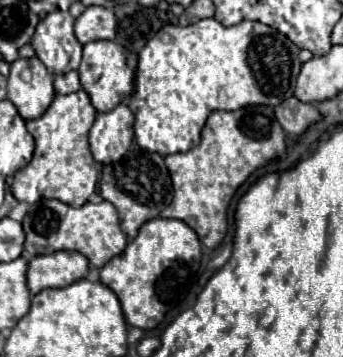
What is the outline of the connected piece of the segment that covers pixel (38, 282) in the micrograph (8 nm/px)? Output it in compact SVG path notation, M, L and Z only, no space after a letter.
M57 251L51 255L39 255L29 261L27 287L33 295L43 289L67 287L89 273L89 259L79 251Z

